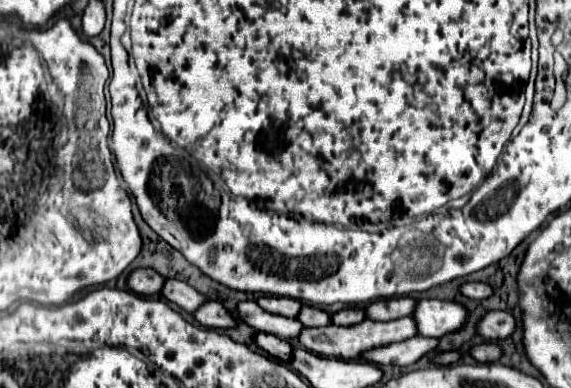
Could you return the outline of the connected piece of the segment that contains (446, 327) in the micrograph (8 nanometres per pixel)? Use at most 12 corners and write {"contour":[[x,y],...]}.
{"contour":[[420,299],[412,313],[422,337],[442,337],[466,321],[462,305]]}

